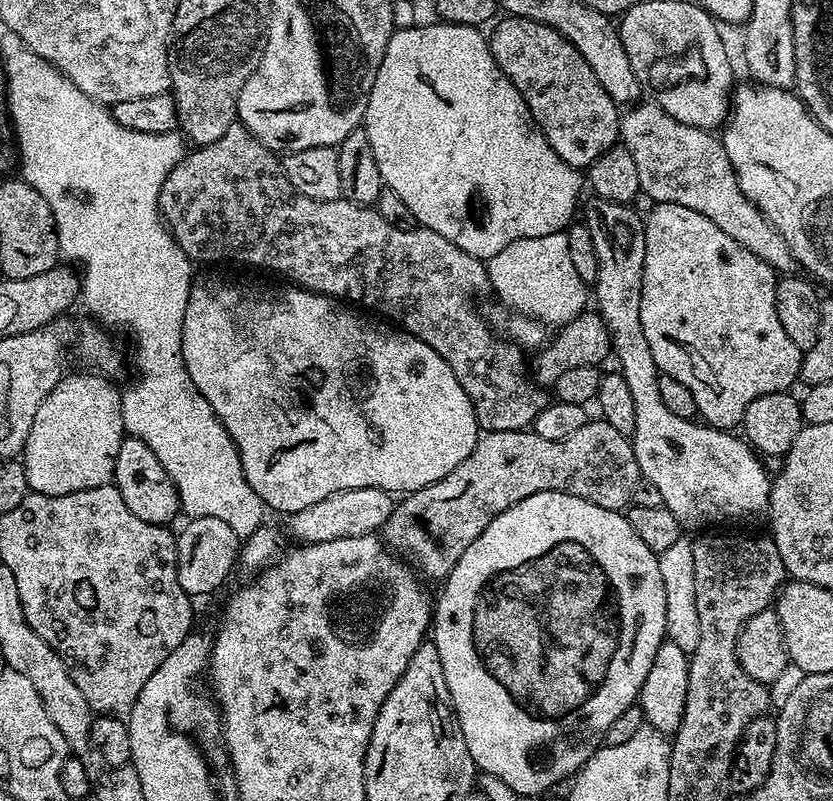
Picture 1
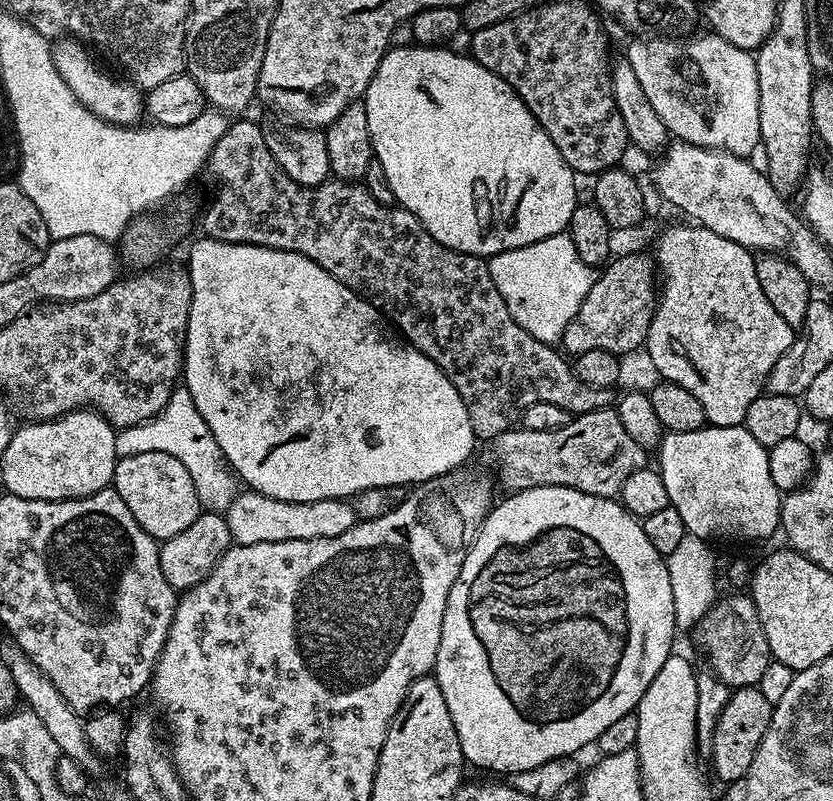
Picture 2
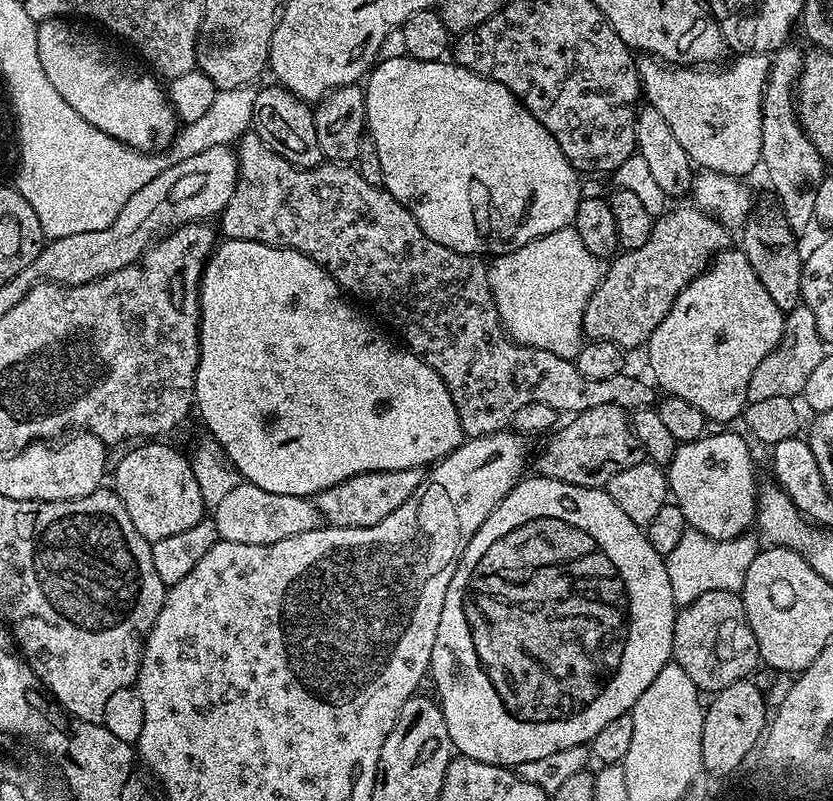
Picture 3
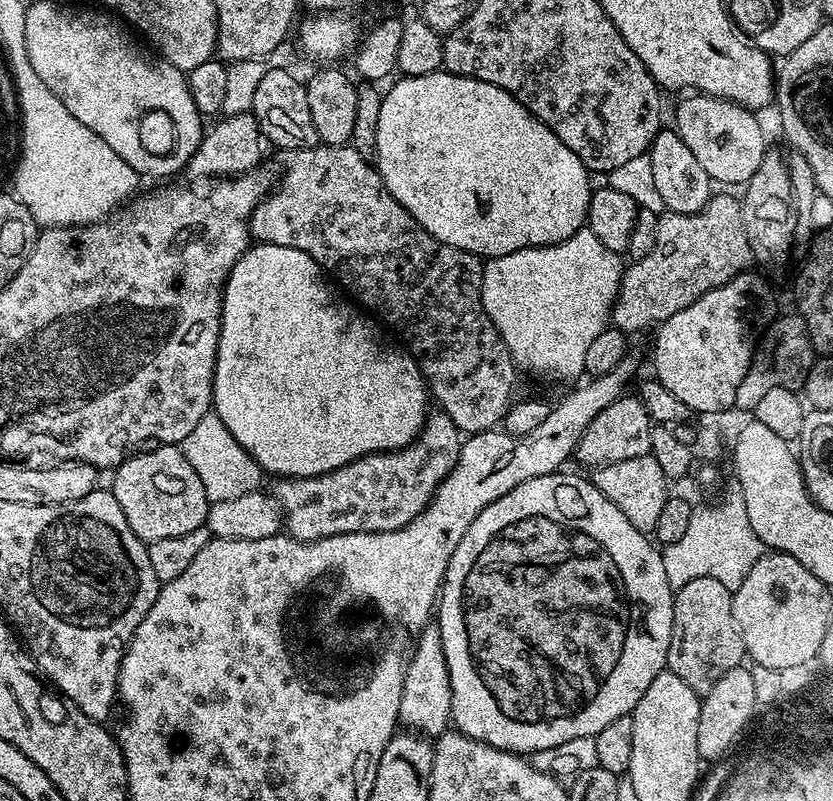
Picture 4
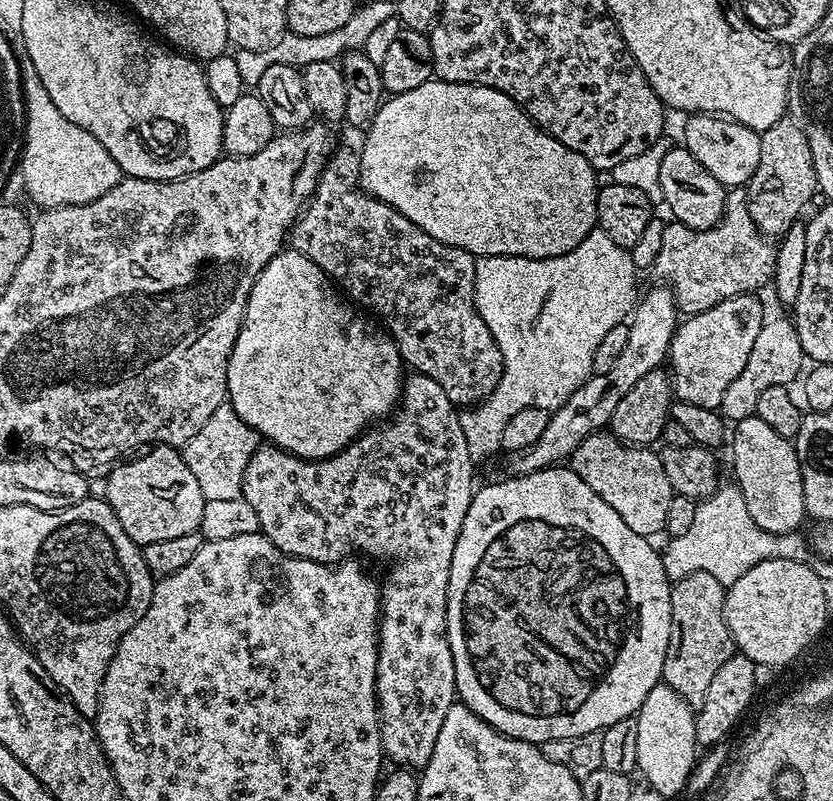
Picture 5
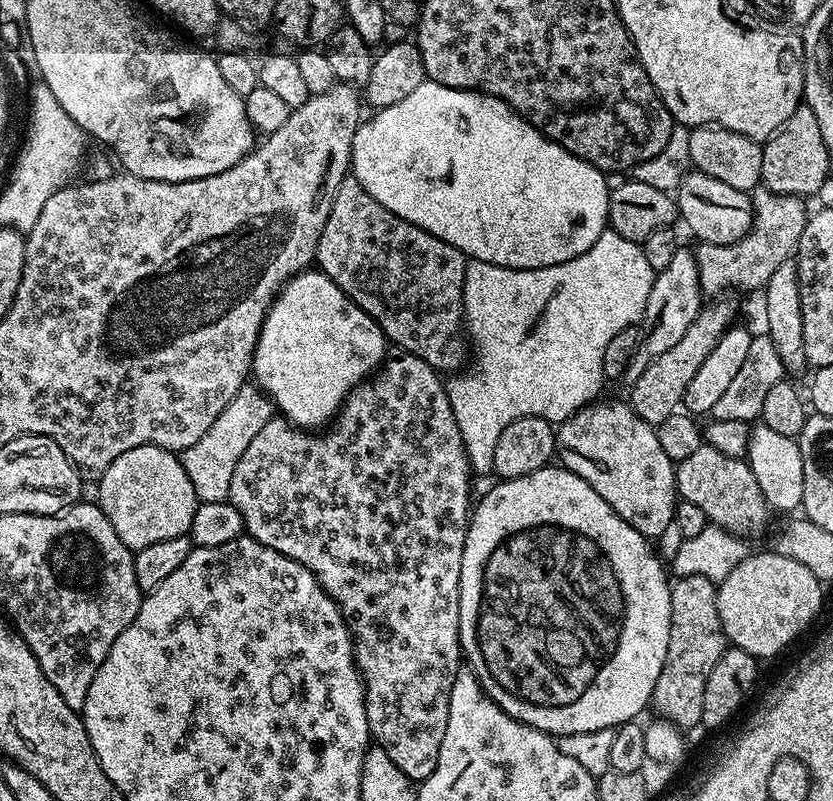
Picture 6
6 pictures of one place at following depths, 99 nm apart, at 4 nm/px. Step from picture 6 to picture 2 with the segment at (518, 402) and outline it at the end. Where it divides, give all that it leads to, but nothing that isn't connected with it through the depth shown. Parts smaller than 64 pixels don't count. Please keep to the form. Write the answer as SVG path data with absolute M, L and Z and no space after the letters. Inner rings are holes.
M564 232L542 238L542 242L530 242L530 246L500 252L488 260L488 269L490 278L494 278L494 286L498 286L498 294L502 294L518 326L542 343L551 345L561 339L594 281L593 265L578 258L574 242Z

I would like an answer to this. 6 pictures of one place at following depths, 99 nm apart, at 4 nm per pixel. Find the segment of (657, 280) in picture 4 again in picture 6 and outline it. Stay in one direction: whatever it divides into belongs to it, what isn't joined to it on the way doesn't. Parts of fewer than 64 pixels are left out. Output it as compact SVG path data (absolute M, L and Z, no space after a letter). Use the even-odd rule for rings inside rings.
M757 186L752 189L752 231L744 235L741 240L733 244L705 244L701 243L695 249L696 265L700 275L700 291L705 297L716 298L727 288L756 288L763 289L766 282L770 282L770 274L782 266L782 262L793 259L798 242L802 238L802 230L806 226L810 215L805 201L798 196L778 196L770 189Z

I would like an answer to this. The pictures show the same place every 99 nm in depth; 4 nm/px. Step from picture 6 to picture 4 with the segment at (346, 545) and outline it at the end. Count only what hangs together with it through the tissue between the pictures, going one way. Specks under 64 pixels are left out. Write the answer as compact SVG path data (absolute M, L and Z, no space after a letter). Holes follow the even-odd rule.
M436 410L424 421L424 429L412 443L395 452L375 452L357 460L351 460L333 472L321 476L307 476L301 480L280 478L275 481L274 499L280 505L282 524L287 535L296 540L321 540L331 536L341 536L351 532L389 532L405 528L418 514L432 502L432 496L450 470L460 460L462 433L445 412ZM436 626L425 627L419 633L416 649L411 649L410 659L404 669L404 685L400 702L399 723L405 729L425 738L435 738L449 727L452 719L452 691L450 674L446 666L440 629Z

